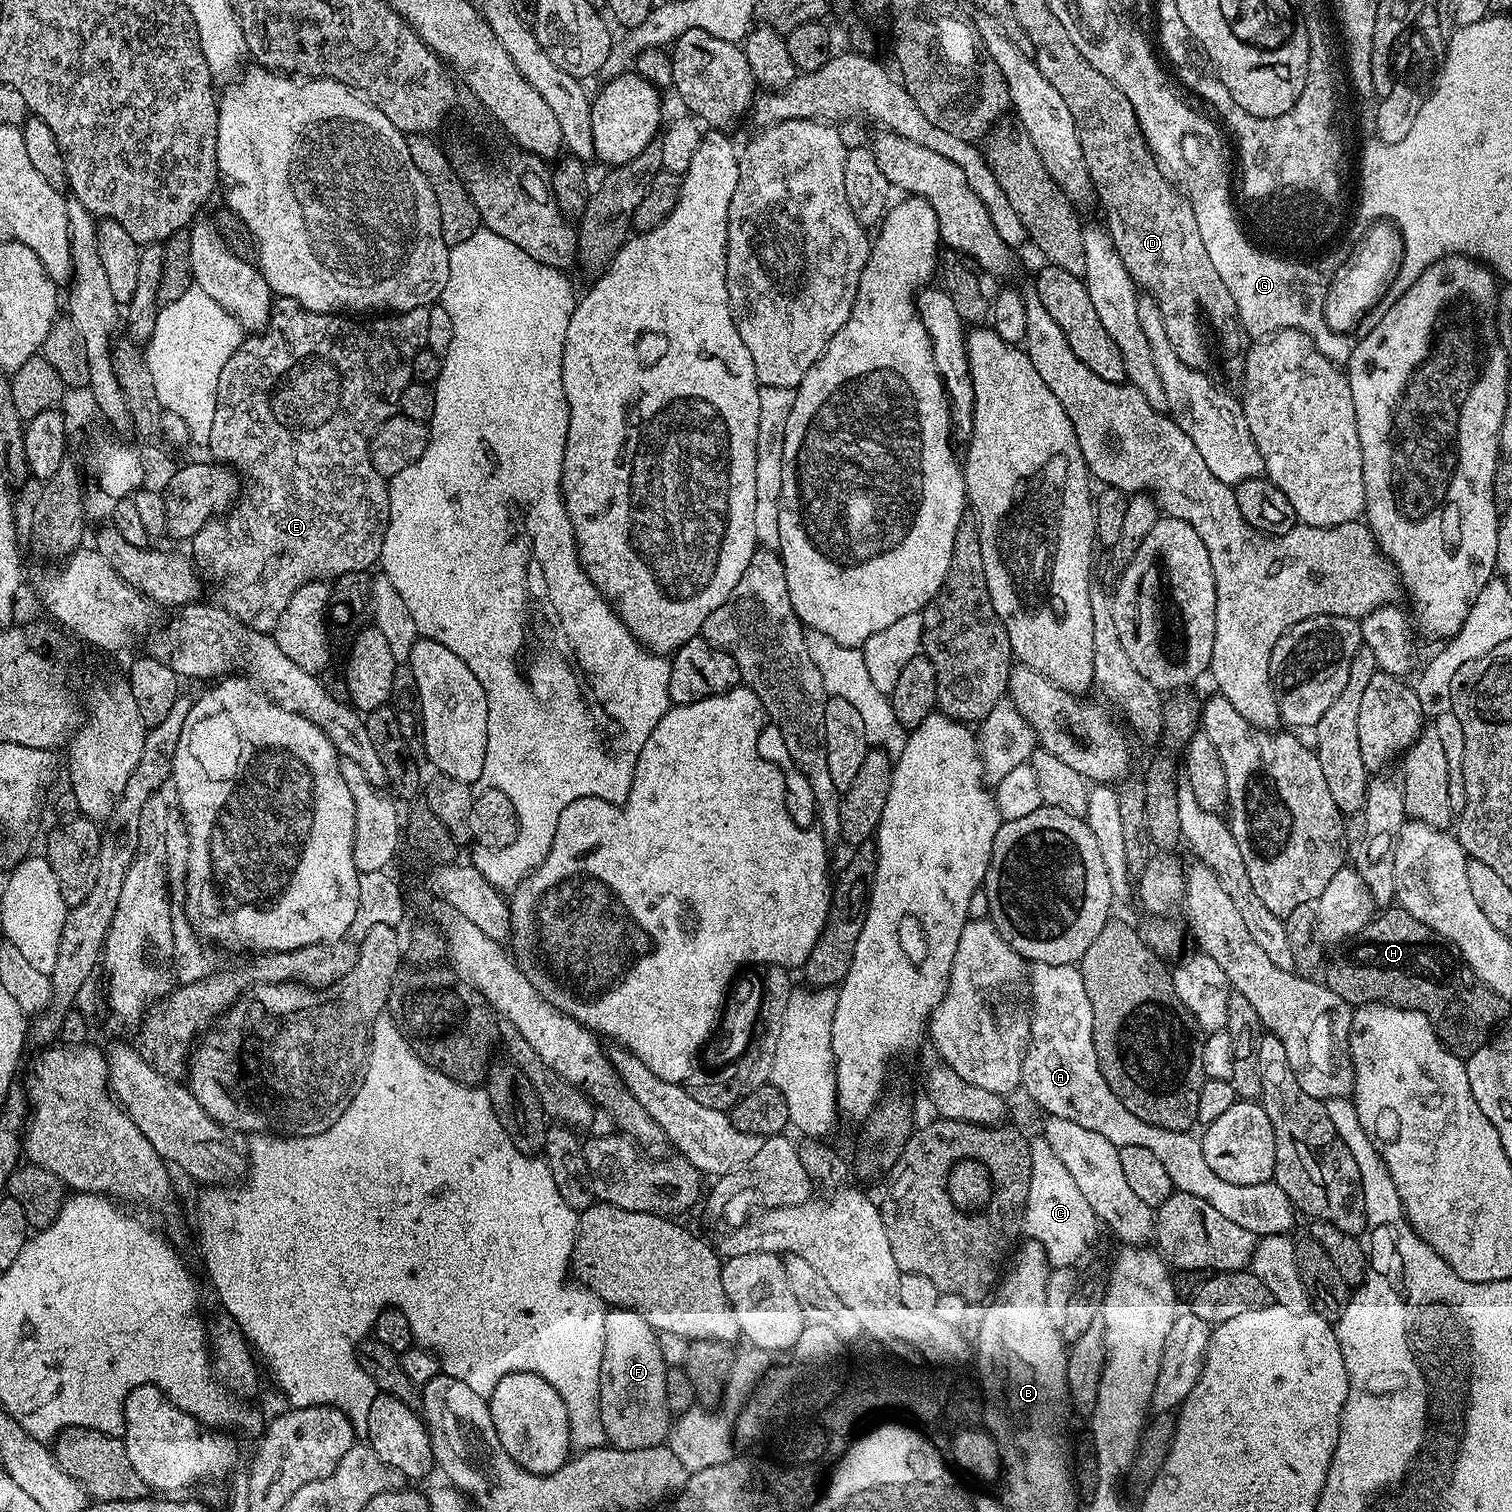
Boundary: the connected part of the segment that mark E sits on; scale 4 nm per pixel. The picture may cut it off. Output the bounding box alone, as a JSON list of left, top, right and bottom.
[190,296,430,633]

